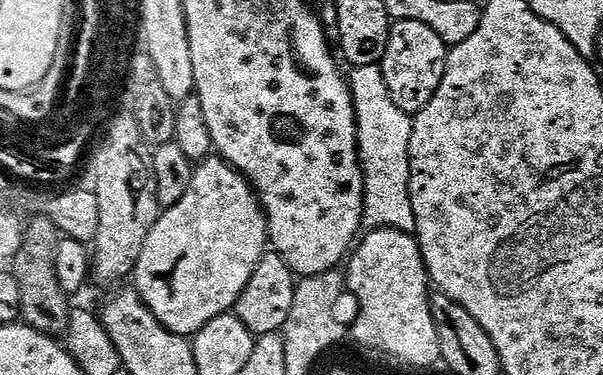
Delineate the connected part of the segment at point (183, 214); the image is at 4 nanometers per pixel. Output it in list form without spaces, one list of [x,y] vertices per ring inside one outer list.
[[[209,159],[199,167],[192,169],[192,181],[188,185],[188,190],[183,199],[176,206],[163,210],[160,217],[154,223],[150,235],[146,235],[146,243],[142,247],[142,255],[134,263],[134,278],[136,277],[135,292],[139,293],[140,298],[147,303],[149,311],[170,332],[177,333],[180,337],[191,338],[202,327],[206,327],[206,323],[210,323],[216,317],[221,317],[223,313],[229,312],[235,306],[236,302],[240,300],[240,296],[246,291],[246,287],[250,283],[254,271],[260,265],[261,259],[266,255],[269,245],[268,218],[264,216],[260,198],[256,190],[252,188],[248,178],[239,169],[229,165],[223,159]]]

